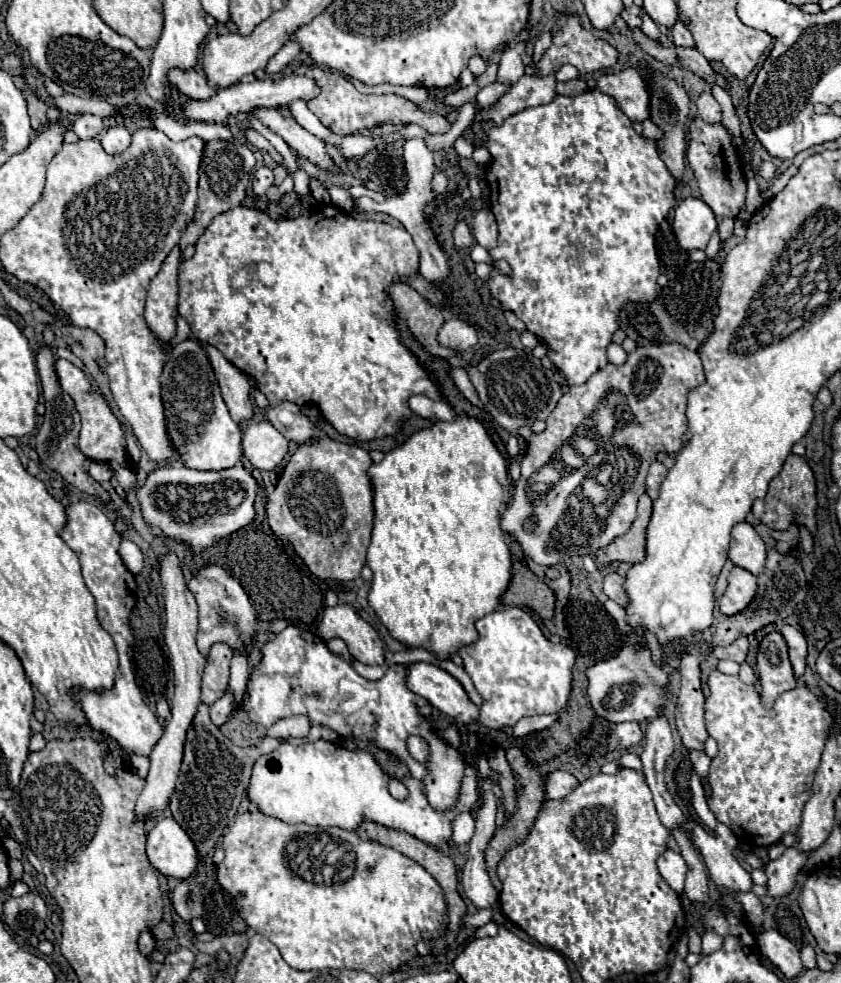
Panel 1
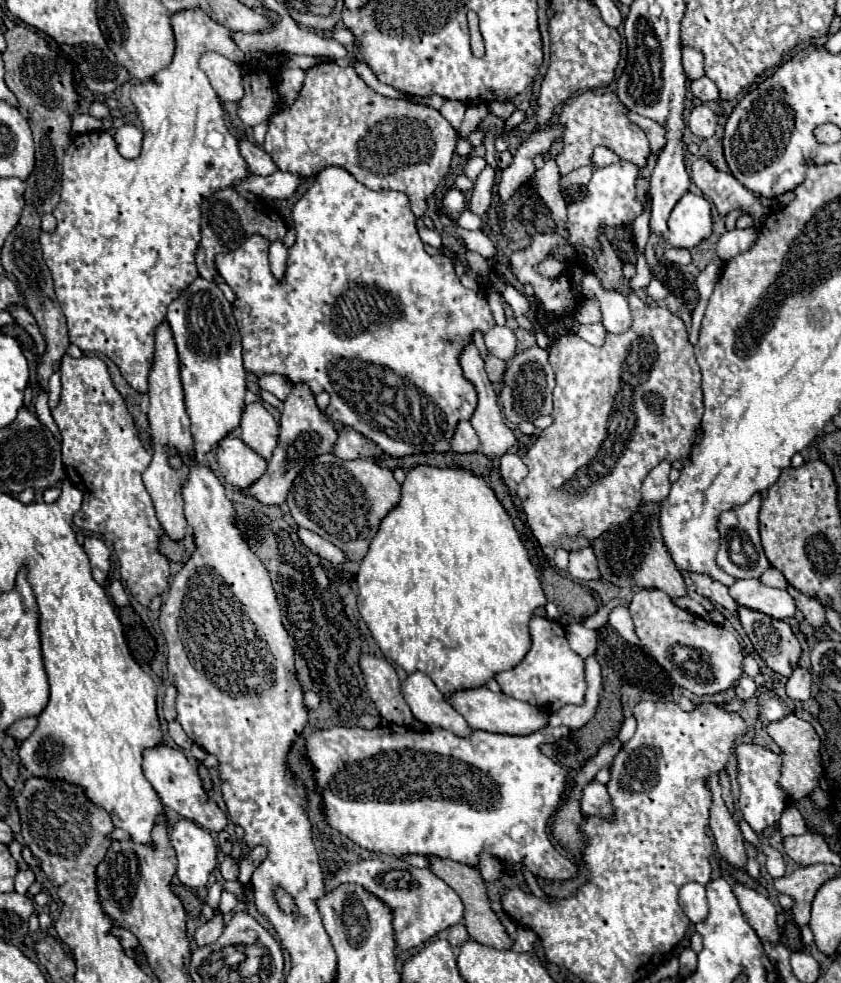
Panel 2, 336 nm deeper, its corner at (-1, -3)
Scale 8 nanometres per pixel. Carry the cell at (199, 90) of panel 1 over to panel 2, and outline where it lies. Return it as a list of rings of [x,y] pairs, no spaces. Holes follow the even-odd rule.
[[[241,139],[239,141],[239,151],[241,151],[243,159],[247,161],[249,171],[253,175],[271,175],[271,173],[277,171],[277,167],[271,161],[271,157],[263,149],[259,149],[255,143],[249,143],[249,141]]]

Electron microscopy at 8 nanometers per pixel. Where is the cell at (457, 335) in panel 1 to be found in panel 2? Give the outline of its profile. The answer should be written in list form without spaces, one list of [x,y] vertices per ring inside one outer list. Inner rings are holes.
[[[493,327],[485,333],[485,345],[487,351],[499,359],[511,359],[515,355],[517,339],[509,327]]]

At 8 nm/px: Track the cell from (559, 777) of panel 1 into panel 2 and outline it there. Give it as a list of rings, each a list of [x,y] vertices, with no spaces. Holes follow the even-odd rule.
[[[591,781],[587,783],[587,787],[583,789],[583,797],[581,797],[581,811],[583,813],[591,813],[591,815],[599,815],[599,817],[611,817],[611,805],[609,805],[609,793],[605,789],[605,785]]]

